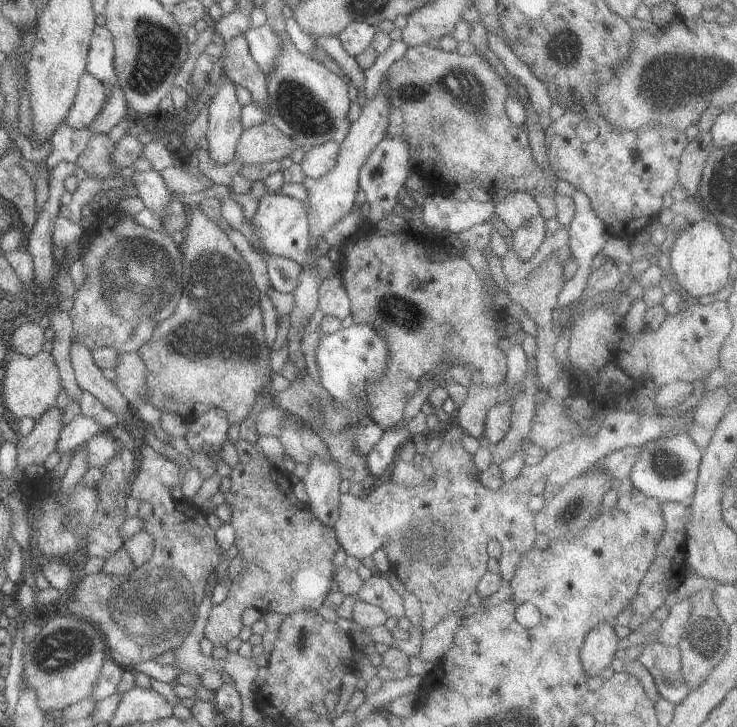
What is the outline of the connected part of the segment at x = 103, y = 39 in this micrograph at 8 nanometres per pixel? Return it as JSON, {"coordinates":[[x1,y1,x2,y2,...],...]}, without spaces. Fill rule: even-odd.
{"coordinates":[[103,25,93,27,87,52,84,69,100,83,103,80,112,82,114,48,111,33]]}

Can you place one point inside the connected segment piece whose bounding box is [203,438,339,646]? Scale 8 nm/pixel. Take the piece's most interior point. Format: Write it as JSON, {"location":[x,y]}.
{"location":[287,554]}

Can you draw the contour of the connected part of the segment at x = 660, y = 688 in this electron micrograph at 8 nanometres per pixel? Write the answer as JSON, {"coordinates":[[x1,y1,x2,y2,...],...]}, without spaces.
{"coordinates":[[659,642,646,643,636,661,652,676,659,696,674,705,691,691,679,674,680,652,677,646,670,647]]}

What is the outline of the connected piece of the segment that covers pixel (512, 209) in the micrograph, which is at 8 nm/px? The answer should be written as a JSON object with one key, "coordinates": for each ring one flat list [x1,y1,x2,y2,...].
{"coordinates":[[515,191,495,198,493,215,502,220,509,230,514,231,526,220,539,215,539,209,536,198,530,194]]}

